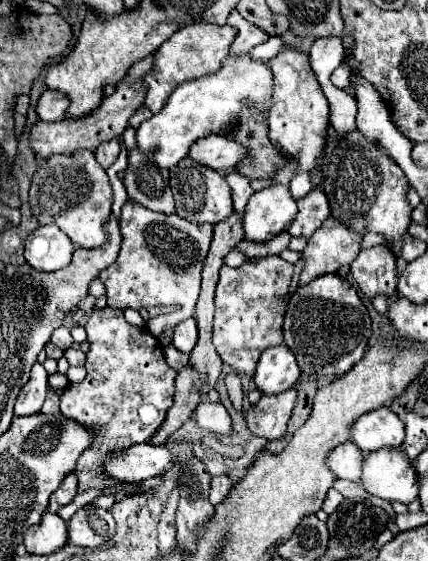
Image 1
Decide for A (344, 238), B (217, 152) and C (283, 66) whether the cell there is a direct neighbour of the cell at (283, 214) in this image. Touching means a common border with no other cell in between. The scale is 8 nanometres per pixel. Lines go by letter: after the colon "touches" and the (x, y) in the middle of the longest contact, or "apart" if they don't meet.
A: apart
B: apart
C: touches (291, 193)

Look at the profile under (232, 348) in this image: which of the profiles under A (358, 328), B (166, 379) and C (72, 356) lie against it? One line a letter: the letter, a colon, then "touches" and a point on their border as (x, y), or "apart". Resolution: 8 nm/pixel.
A: touches (283, 321)
B: apart
C: apart

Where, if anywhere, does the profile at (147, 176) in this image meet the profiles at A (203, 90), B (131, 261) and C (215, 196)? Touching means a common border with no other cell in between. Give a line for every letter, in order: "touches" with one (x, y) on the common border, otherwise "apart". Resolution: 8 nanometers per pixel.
A: touches (150, 160)
B: touches (152, 209)
C: touches (171, 190)

